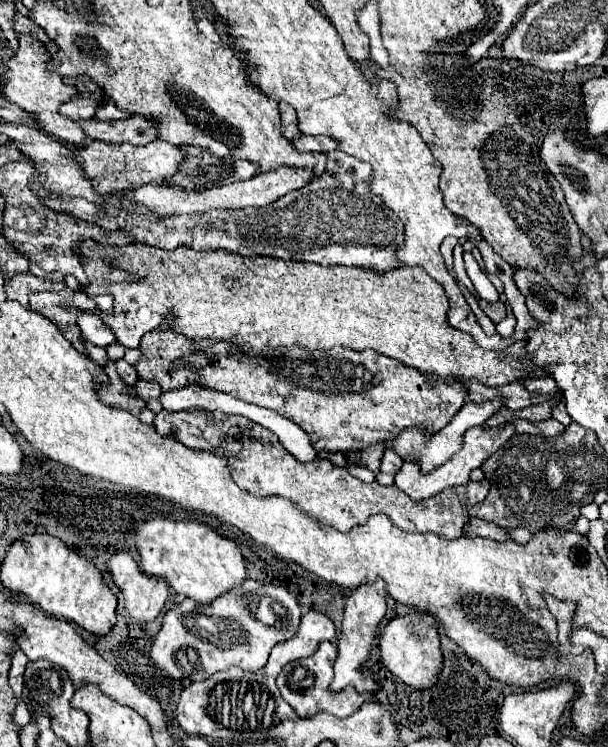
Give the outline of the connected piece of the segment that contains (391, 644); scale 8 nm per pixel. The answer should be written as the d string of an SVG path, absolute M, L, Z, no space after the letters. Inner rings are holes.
M413 613L405 617L395 617L381 635L381 657L387 669L403 683L413 687L415 691L431 689L441 673L443 655L439 651L439 633L435 627L435 619L429 613Z

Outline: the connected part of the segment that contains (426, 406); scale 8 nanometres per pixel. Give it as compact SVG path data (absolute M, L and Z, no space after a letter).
M221 341L205 347L203 351L191 353L181 361L173 361L171 367L197 369L199 377L195 385L229 393L237 399L273 409L279 415L291 419L309 435L309 441L317 451L359 451L377 441L393 441L397 433L401 433L401 429L413 425L427 425L429 433L437 433L467 401L465 385L449 385L443 379L427 383L427 377L417 369L401 365L401 361L393 361L381 353L373 353L373 349L357 353L353 349L309 351L293 347L275 349L275 353L251 353L239 345Z

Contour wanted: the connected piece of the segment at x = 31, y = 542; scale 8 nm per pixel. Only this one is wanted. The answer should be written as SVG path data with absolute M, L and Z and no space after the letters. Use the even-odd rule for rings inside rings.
M29 535L17 539L1 563L1 581L11 593L25 595L43 611L65 617L93 635L107 635L115 625L117 599L103 583L101 571L57 537Z

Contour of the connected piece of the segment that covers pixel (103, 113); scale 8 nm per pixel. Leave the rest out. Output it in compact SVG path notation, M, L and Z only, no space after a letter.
M107 101L103 107L99 107L97 111L95 111L95 119L102 121L111 121L111 119L125 119L125 117L129 117L129 113L125 113L125 111L121 111L121 109L117 109L115 105L113 105L113 101Z

